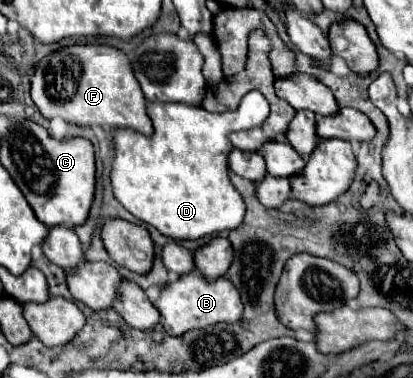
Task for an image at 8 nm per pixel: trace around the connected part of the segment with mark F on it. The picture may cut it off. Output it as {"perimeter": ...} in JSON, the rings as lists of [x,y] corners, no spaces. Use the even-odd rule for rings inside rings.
{"perimeter":[[[74,44],[44,56],[30,76],[32,102],[44,118],[60,116],[72,124],[98,124],[102,128],[132,128],[152,134],[146,98],[134,82],[128,56],[108,44]]]}

